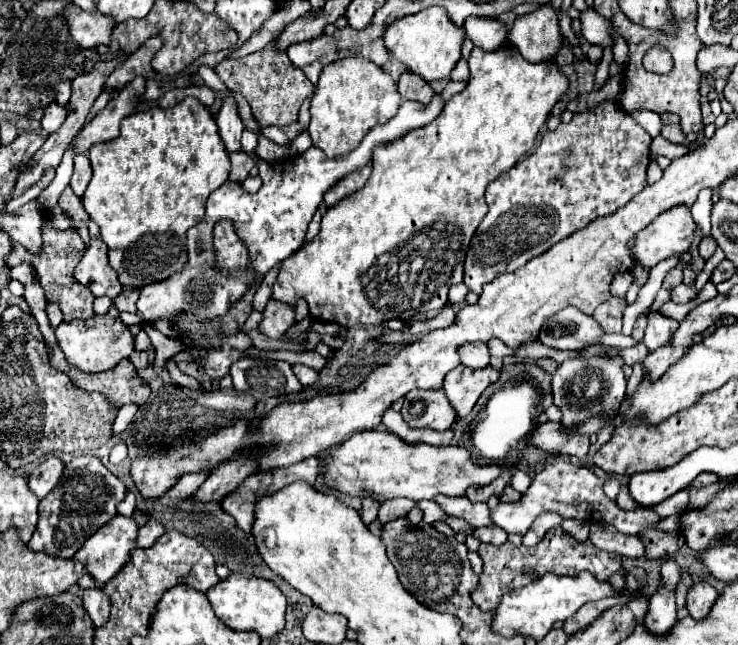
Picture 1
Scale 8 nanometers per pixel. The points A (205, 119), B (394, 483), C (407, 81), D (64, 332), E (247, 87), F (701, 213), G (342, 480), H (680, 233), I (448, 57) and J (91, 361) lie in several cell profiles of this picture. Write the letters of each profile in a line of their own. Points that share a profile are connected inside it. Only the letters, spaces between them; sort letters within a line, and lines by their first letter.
A
B G
C
D J
E
F
H
I

